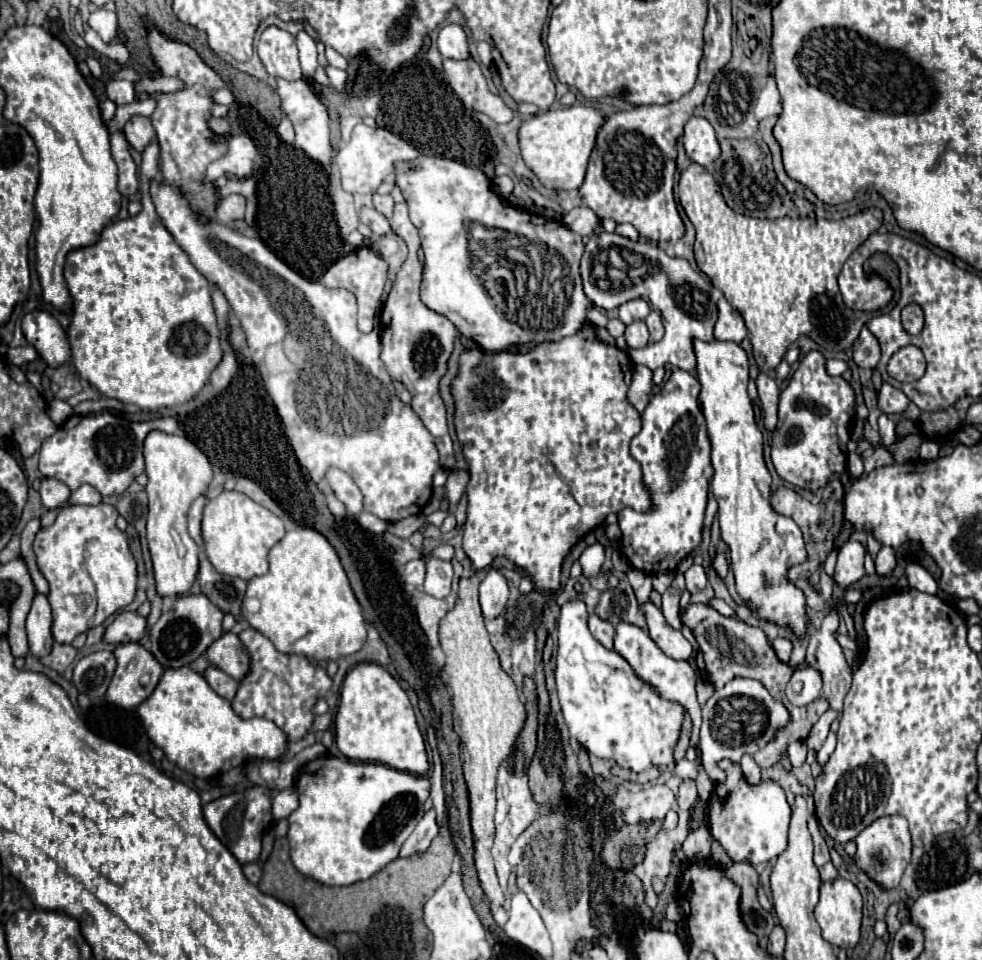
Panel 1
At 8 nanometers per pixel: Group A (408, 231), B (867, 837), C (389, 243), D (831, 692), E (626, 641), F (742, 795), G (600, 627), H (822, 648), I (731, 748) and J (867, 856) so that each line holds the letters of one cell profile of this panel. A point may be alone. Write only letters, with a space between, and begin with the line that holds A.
A
B J
C
D H
E
F
G
I

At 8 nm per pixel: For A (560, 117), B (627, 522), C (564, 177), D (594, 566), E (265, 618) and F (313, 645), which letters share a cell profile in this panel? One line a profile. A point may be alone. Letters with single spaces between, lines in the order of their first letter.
A C
B
D
E F

